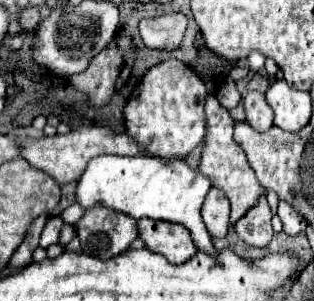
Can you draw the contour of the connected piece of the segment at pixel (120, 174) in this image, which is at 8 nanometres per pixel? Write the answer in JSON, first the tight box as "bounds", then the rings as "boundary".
{"bounds":[77,156,215,250],"boundary":[[[97,156],[89,162],[79,180],[77,202],[83,208],[105,204],[133,218],[153,218],[183,224],[191,230],[199,250],[215,250],[211,236],[201,220],[201,206],[211,190],[209,178],[189,168],[185,160],[163,162],[155,156]]]}

